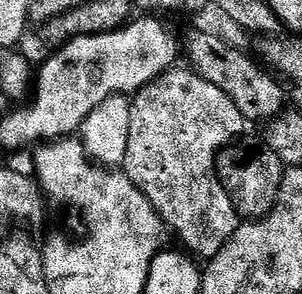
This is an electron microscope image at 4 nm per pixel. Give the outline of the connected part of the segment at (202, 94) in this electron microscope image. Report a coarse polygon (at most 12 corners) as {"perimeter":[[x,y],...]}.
{"perimeter":[[191,68],[131,98],[122,169],[180,245],[242,224],[216,163],[234,99]]}

